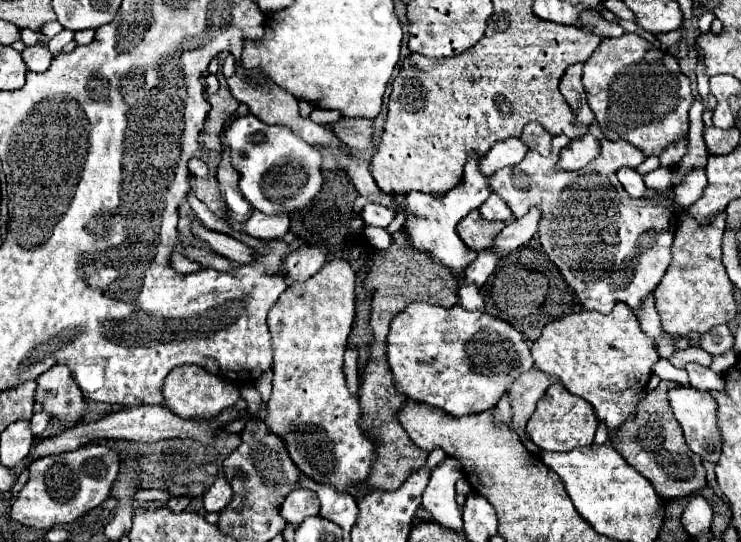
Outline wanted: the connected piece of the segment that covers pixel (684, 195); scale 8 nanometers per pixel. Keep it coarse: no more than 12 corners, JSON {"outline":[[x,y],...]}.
{"outline":[[704,169],[690,171],[674,187],[676,203],[690,207],[704,187]]}

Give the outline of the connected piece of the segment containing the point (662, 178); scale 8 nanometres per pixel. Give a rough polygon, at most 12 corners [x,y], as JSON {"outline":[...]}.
{"outline":[[654,169],[644,177],[648,189],[664,191],[672,185],[672,171]]}

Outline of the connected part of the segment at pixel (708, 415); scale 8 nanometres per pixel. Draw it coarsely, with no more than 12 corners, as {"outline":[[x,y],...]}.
{"outline":[[692,387],[670,391],[688,447],[716,463],[716,401]]}

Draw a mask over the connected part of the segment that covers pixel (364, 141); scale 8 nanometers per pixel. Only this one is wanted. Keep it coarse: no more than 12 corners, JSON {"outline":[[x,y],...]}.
{"outline":[[342,119],[330,129],[352,151],[372,147],[372,121]]}

